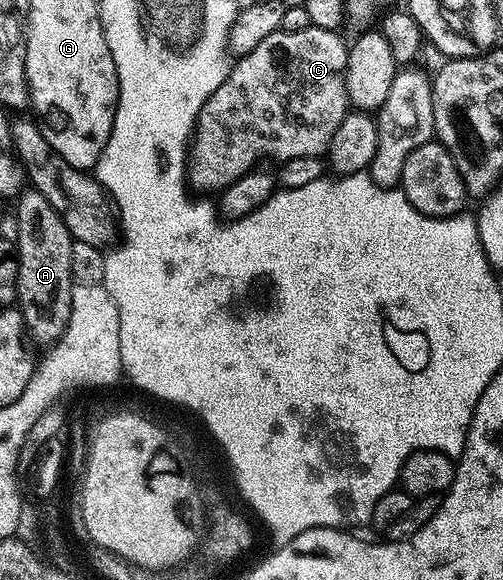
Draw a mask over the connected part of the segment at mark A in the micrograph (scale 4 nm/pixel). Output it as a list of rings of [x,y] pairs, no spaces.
[[[31,187],[23,188],[16,198],[16,204],[18,204],[18,237],[16,236],[18,296],[16,305],[22,310],[29,336],[35,342],[38,340],[52,343],[57,340],[70,318],[70,293],[76,284],[72,275],[72,247],[75,240],[71,237],[68,227],[65,226],[64,219],[60,217],[55,207],[44,199],[40,191]]]

